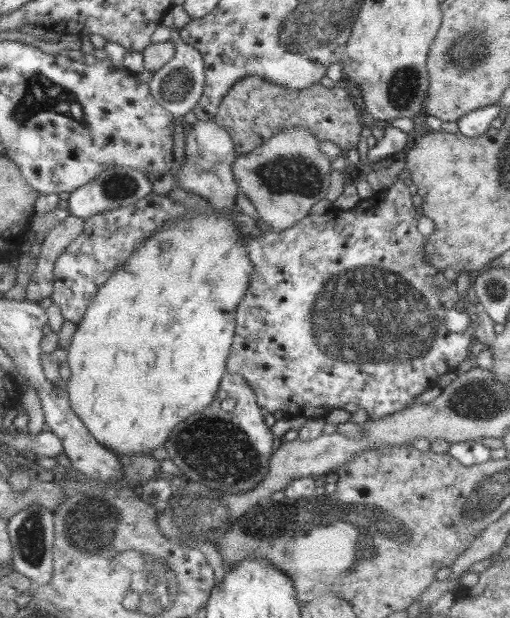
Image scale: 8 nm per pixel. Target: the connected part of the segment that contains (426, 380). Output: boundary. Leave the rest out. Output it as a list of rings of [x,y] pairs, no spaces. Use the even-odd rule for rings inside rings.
[[[401,179],[383,191],[374,192],[365,200],[360,200],[349,209],[330,208],[324,214],[307,214],[299,222],[295,222],[287,230],[273,232],[264,231],[256,237],[247,236],[245,248],[253,263],[253,273],[249,277],[249,287],[237,304],[236,338],[228,358],[229,371],[244,376],[245,381],[256,393],[256,400],[268,412],[281,411],[285,415],[300,415],[305,418],[325,418],[333,408],[340,408],[347,403],[363,408],[372,420],[390,415],[413,404],[415,397],[424,390],[433,387],[436,379],[443,373],[458,372],[458,364],[464,360],[474,339],[472,328],[461,333],[450,333],[444,323],[445,312],[459,301],[456,283],[445,279],[439,270],[433,269],[429,261],[423,259],[421,248],[424,238],[415,228],[418,218],[415,207],[411,204],[408,187]]]

